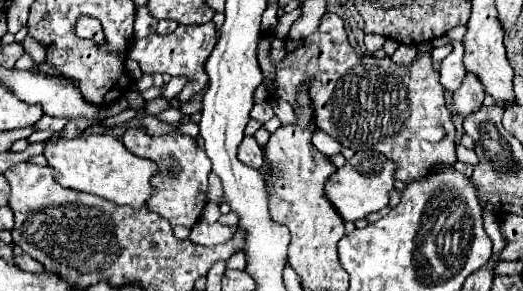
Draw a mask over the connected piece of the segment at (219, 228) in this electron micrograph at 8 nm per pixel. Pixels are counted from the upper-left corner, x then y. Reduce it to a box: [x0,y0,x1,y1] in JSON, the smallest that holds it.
[189,221,235,246]

